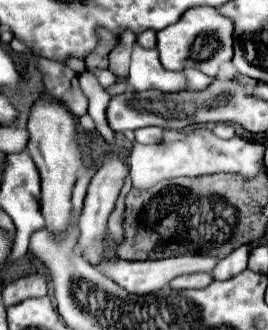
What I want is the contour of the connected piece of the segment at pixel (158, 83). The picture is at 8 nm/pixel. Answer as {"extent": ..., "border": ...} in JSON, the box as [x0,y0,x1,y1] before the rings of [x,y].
{"extent":[130,42,186,92],"border":[[[138,42],[132,44],[130,84],[138,92],[142,90],[160,90],[160,92],[186,90],[184,74],[162,68],[156,48],[148,50],[148,48],[142,48]]]}

